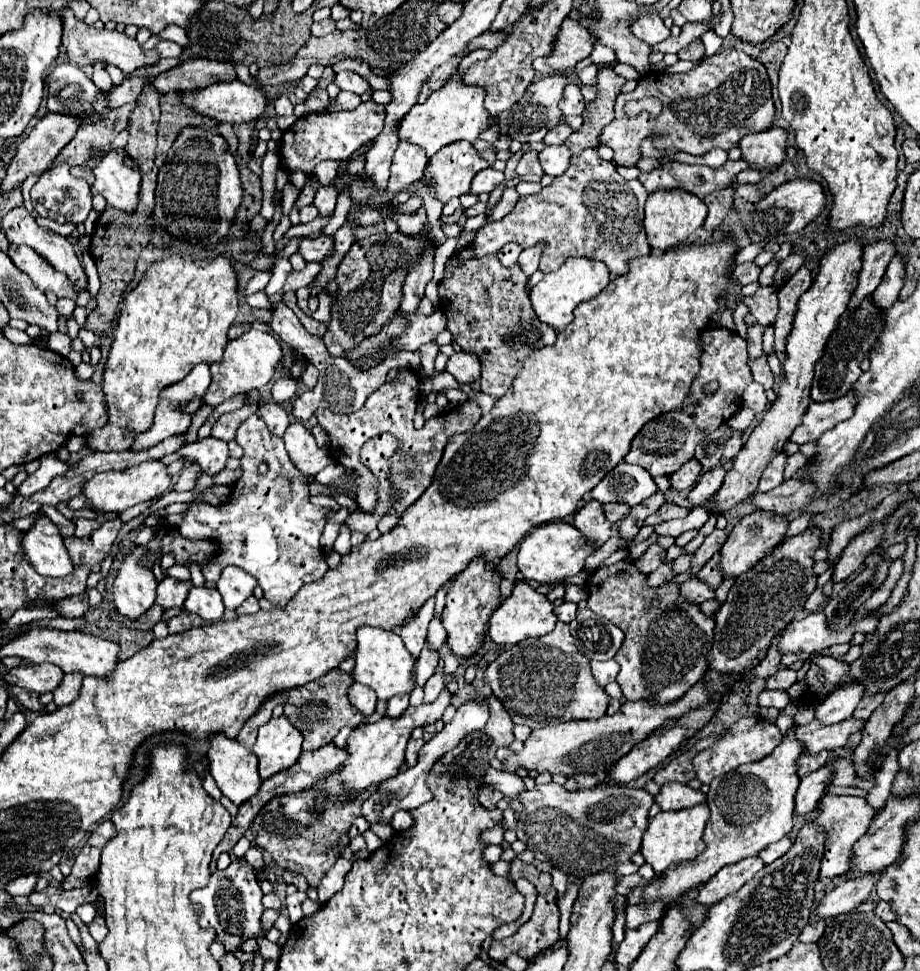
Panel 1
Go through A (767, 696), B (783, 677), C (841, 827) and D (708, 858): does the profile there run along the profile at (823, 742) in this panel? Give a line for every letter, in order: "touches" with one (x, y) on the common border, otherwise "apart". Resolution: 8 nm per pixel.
A: apart
B: apart
C: apart
D: touches (800, 739)

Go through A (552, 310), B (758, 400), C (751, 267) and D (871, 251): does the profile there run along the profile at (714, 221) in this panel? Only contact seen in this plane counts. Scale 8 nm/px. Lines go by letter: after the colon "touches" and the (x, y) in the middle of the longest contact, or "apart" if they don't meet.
A: apart
B: apart
C: apart
D: apart

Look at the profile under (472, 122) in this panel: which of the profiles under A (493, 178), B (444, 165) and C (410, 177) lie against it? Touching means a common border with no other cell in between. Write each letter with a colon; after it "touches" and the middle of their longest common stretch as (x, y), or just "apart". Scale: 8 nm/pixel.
A: apart
B: touches (451, 142)
C: touches (416, 144)

